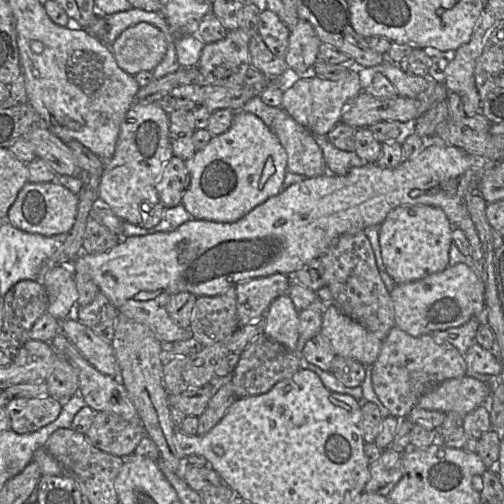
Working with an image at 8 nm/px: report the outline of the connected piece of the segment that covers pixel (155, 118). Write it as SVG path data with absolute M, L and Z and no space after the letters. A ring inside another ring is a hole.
M158 102L133 105L123 121L112 158L105 162L99 200L125 222L142 225L148 210L160 202L156 190L164 165L174 156L169 115Z

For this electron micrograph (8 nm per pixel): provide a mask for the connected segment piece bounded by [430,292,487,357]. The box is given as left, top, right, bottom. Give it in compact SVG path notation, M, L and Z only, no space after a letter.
M484 292L484 309L477 316L472 317L465 324L449 328L442 331L434 331L433 339L437 343L449 343L453 345L464 357L469 347L475 342L476 331L480 324L487 324L487 312L485 308L485 292Z

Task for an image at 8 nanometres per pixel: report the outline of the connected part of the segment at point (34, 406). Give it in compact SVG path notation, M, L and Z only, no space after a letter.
M46 395L35 398L11 398L5 409L10 417L10 430L26 434L54 422L59 417L62 407L63 403Z

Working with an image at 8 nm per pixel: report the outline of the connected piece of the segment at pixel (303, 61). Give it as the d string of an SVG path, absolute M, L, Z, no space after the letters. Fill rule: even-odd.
M299 19L289 35L288 49L284 58L288 68L299 75L304 74L318 61L320 44L321 41L312 25L306 20Z

